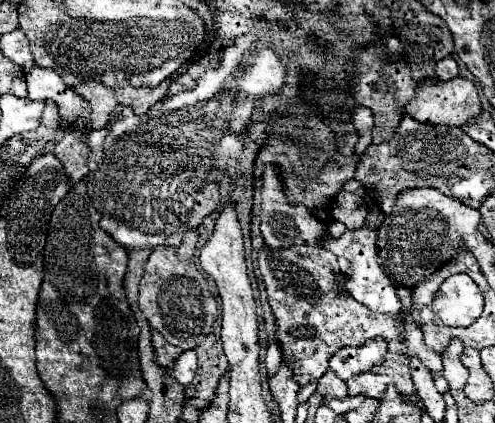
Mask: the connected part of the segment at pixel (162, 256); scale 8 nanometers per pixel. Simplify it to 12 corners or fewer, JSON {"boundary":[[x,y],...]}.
{"boundary":[[197,230],[155,248],[139,284],[149,326],[181,350],[219,314]]}

